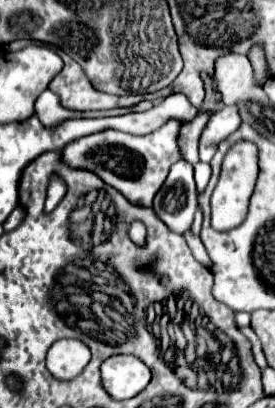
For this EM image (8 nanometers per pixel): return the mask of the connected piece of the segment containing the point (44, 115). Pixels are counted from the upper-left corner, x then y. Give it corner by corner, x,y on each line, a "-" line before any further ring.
49,89
35,101
35,111
37,111
39,121
41,121
45,127
49,127
49,129
61,125
61,123
67,121
67,119
79,119
79,117
83,117
83,113
65,109
65,107
59,103
59,97
57,97
53,91
49,91

